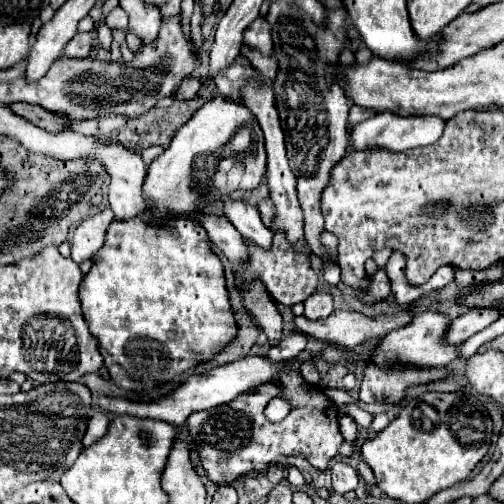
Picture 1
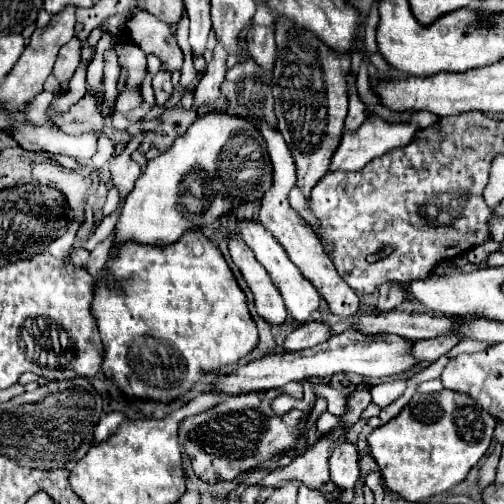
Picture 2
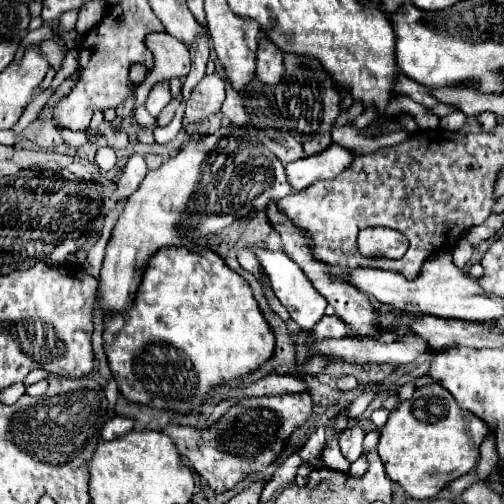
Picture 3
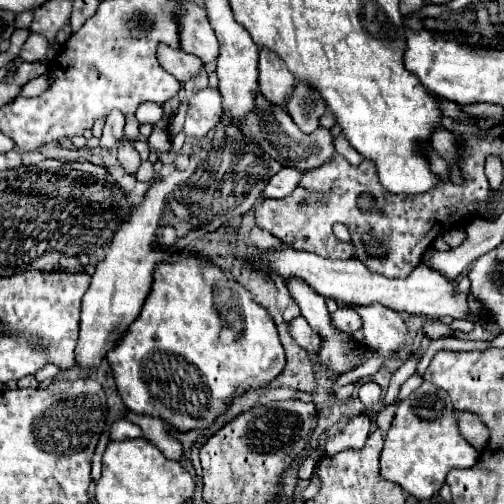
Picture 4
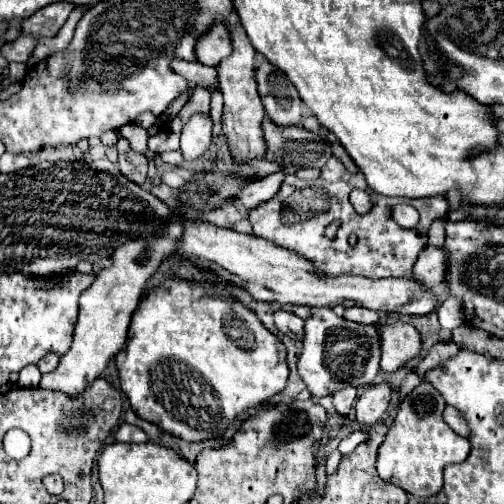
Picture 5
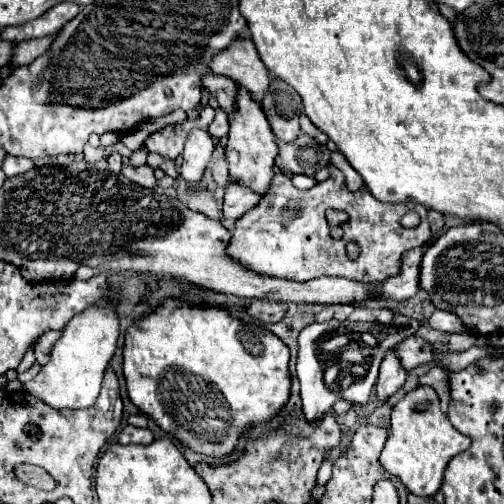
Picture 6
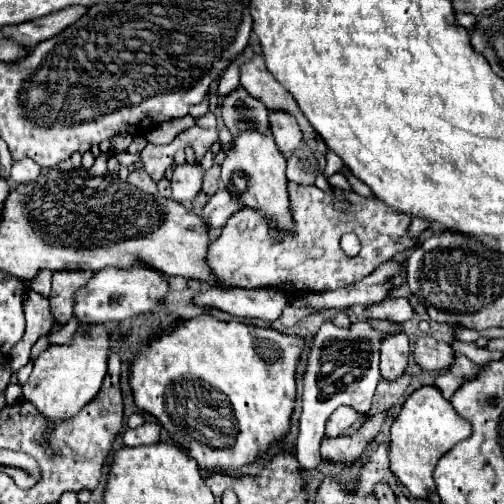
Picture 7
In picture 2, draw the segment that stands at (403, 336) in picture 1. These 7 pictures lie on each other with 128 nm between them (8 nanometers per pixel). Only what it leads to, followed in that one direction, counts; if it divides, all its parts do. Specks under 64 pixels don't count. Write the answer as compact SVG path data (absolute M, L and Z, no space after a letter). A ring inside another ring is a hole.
M348 328L346 332L332 336L330 340L306 348L300 352L278 352L278 354L268 354L258 360L252 360L248 364L236 366L230 374L218 376L214 390L220 394L228 396L238 396L238 394L248 394L248 392L262 392L270 388L280 388L292 380L302 382L308 378L328 378L334 374L360 374L368 380L376 380L382 376L392 376L392 374L402 374L412 370L418 360L412 356L410 348L414 342L408 342L396 334L388 336L360 336L360 332Z

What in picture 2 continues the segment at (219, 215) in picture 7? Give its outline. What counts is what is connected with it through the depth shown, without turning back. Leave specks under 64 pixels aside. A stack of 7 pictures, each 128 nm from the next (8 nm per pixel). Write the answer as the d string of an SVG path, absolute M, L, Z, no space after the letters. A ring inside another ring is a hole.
M414 112L412 118L408 122L386 122L384 118L380 116L370 116L364 120L364 124L350 132L346 130L344 136L342 136L342 142L340 142L340 148L336 150L336 156L332 158L332 164L330 164L330 170L336 170L336 168L344 168L344 170L360 170L364 164L368 164L372 158L378 158L394 148L404 148L408 142L414 140L414 136L424 130L424 128L430 128L432 124L436 124L438 118L432 116L430 112Z

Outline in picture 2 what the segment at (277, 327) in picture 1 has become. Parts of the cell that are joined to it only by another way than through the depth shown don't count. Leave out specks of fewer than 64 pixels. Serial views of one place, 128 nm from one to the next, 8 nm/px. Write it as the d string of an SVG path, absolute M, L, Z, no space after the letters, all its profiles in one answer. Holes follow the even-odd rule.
M230 232L228 236L228 250L230 258L236 264L236 268L242 272L248 288L254 294L256 312L260 318L264 318L270 326L280 326L286 322L286 308L284 300L278 294L278 288L272 284L266 268L256 260L254 252L244 244L242 238Z

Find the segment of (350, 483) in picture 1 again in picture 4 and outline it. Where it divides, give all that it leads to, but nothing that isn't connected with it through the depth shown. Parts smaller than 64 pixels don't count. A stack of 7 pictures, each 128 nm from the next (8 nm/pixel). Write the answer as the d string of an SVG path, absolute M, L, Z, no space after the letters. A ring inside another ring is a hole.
M362 414L346 424L344 430L330 436L326 442L326 454L334 456L342 450L360 450L366 444L366 438L370 434L370 418L368 414Z

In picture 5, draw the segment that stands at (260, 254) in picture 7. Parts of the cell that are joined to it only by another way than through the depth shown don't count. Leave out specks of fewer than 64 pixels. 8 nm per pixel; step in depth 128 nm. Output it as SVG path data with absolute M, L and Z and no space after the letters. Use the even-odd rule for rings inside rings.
M330 158L326 166L320 170L320 178L314 182L306 182L298 176L286 176L280 192L250 210L250 222L254 226L254 234L268 238L288 250L300 252L304 258L312 260L324 274L360 274L368 278L400 278L412 272L412 266L418 254L424 250L428 242L430 224L446 216L448 198L444 194L430 196L422 200L410 200L410 204L420 212L420 222L414 230L400 228L390 214L390 200L374 194L374 190L366 184L364 174L350 174L338 158ZM354 190L366 190L374 196L376 206L370 214L360 216L352 210L348 194ZM332 222L338 224L338 234L334 240L326 238L326 226ZM350 234L356 234L356 246L348 244Z

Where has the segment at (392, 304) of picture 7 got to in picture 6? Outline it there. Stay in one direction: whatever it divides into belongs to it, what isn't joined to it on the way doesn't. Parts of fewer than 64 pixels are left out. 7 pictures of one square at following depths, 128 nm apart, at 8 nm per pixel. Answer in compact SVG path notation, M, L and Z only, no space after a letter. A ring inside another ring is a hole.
M356 308L348 316L348 320L352 320L352 322L358 322L358 320L362 320L362 322L388 322L392 318L394 318L394 314L388 308Z

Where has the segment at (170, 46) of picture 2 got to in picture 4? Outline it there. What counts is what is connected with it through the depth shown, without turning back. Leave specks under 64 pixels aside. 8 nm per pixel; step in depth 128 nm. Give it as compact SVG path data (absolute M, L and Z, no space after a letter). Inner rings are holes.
M166 44L158 46L158 62L166 72L176 76L180 82L194 78L198 74L198 70L202 68L202 62L198 60L198 56L186 54L182 50L174 50ZM127 115L126 123L124 127L124 134L127 138L133 140L136 136L140 134L139 132L139 122L135 115Z

